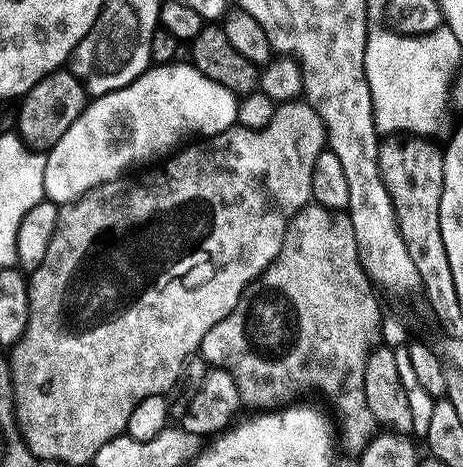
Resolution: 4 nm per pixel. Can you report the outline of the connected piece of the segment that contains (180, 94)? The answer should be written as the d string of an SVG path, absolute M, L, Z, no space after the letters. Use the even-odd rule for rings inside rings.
M171 62L166 64L156 64L149 67L148 71L143 72L134 83L129 84L126 88L119 88L105 96L95 97L81 112L80 117L72 123L70 130L66 130L66 134L62 134L62 138L58 138L55 146L48 149L44 162L44 195L51 200L53 204L59 206L68 204L72 200L78 199L82 194L89 192L94 186L105 184L111 180L121 179L129 171L131 164L144 164L155 161L157 158L164 158L169 155L177 147L176 140L180 140L183 136L192 136L188 138L207 138L216 136L220 132L225 132L227 128L233 127L236 124L236 105L238 97L236 93L226 90L222 86L218 86L218 82L214 82L210 78L206 78L206 74L202 74L191 62Z

